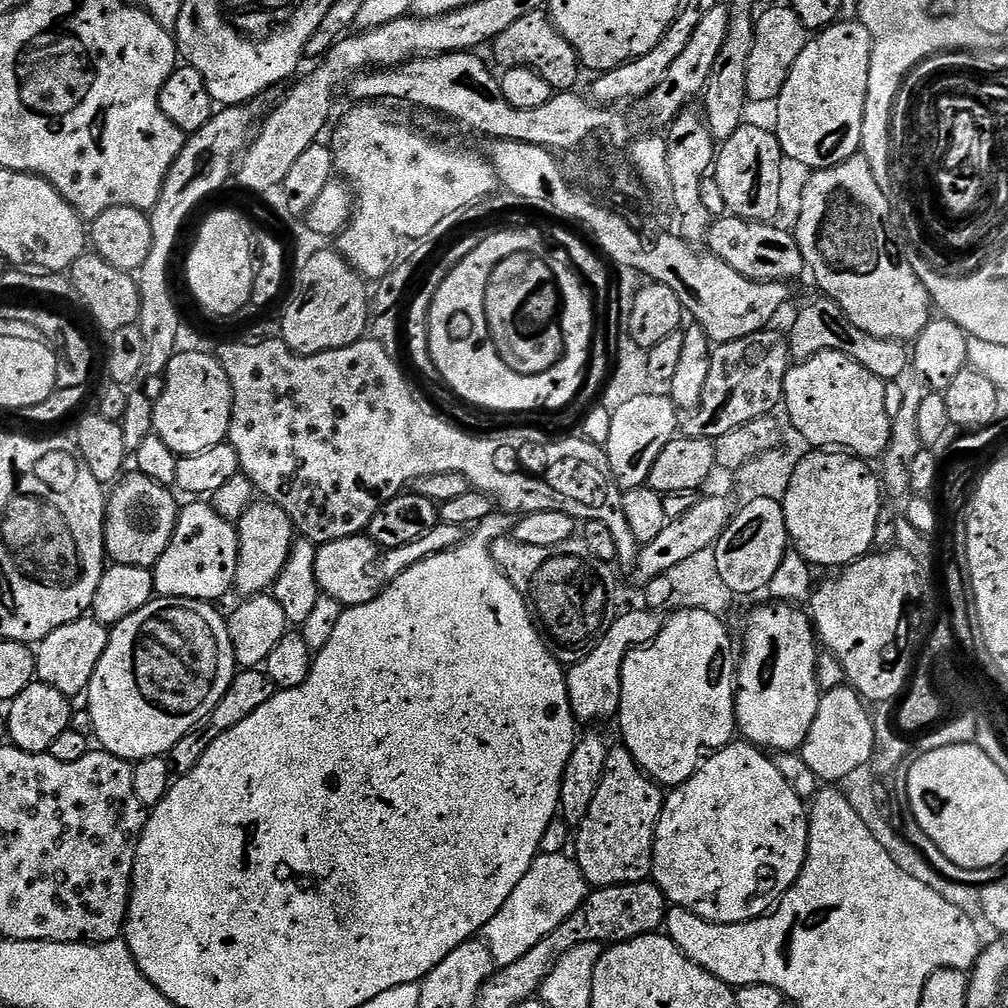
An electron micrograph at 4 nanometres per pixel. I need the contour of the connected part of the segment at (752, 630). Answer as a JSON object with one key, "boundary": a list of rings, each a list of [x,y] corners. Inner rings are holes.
{"boundary":[[[767,602],[761,608],[756,608],[752,612],[752,617],[748,620],[748,629],[744,632],[744,653],[739,653],[738,667],[736,670],[736,727],[739,735],[747,743],[755,744],[761,750],[771,750],[778,752],[796,752],[800,750],[806,741],[806,736],[810,732],[810,726],[814,723],[815,714],[818,713],[818,706],[821,698],[820,687],[816,681],[816,657],[818,655],[818,637],[814,631],[814,625],[807,615],[800,613],[799,607],[790,603]]]}

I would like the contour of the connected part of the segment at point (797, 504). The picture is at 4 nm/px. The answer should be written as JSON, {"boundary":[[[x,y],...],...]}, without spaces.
{"boundary":[[[812,450],[798,462],[782,503],[791,547],[808,565],[839,570],[873,551],[875,528],[882,509],[882,483],[881,477],[867,467],[871,468],[861,457],[844,450]]]}

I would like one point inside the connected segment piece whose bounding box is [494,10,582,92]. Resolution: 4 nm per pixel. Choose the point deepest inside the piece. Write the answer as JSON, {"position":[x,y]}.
{"position":[533,42]}

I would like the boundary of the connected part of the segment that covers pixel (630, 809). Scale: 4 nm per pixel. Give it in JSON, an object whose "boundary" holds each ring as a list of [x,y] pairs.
{"boundary":[[[609,747],[604,773],[590,802],[590,810],[574,832],[574,859],[589,885],[609,888],[651,877],[656,819],[664,808],[664,797],[661,785],[637,766],[627,748]]]}

